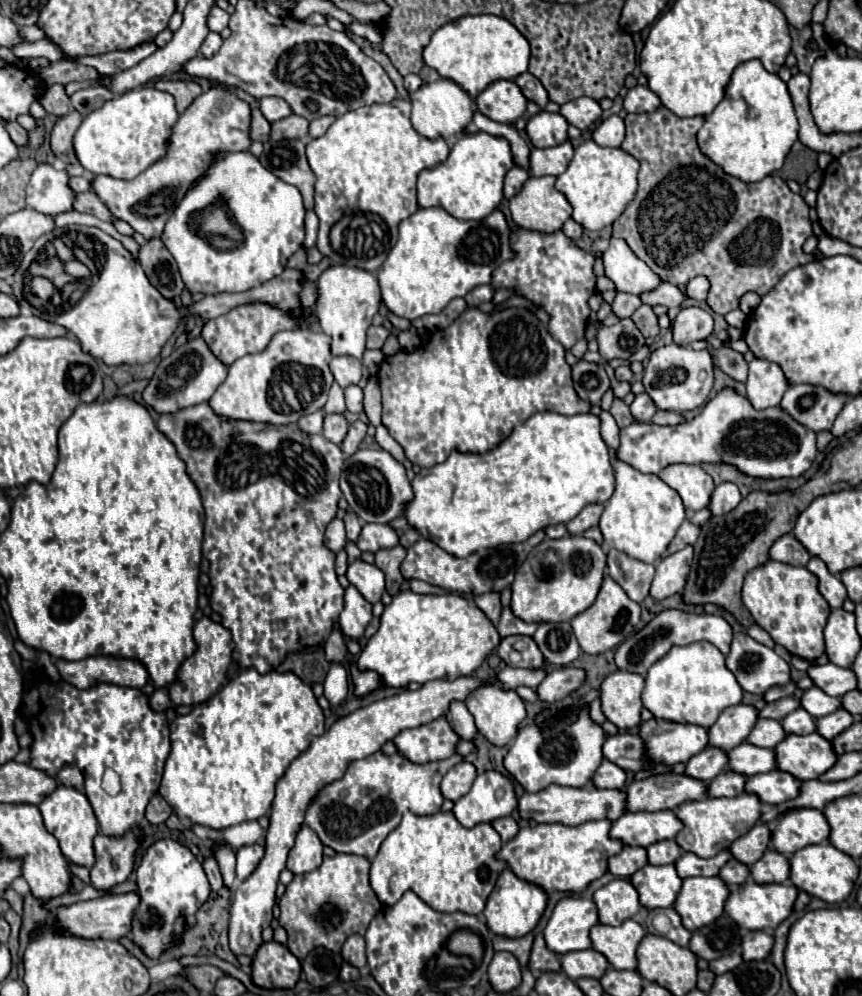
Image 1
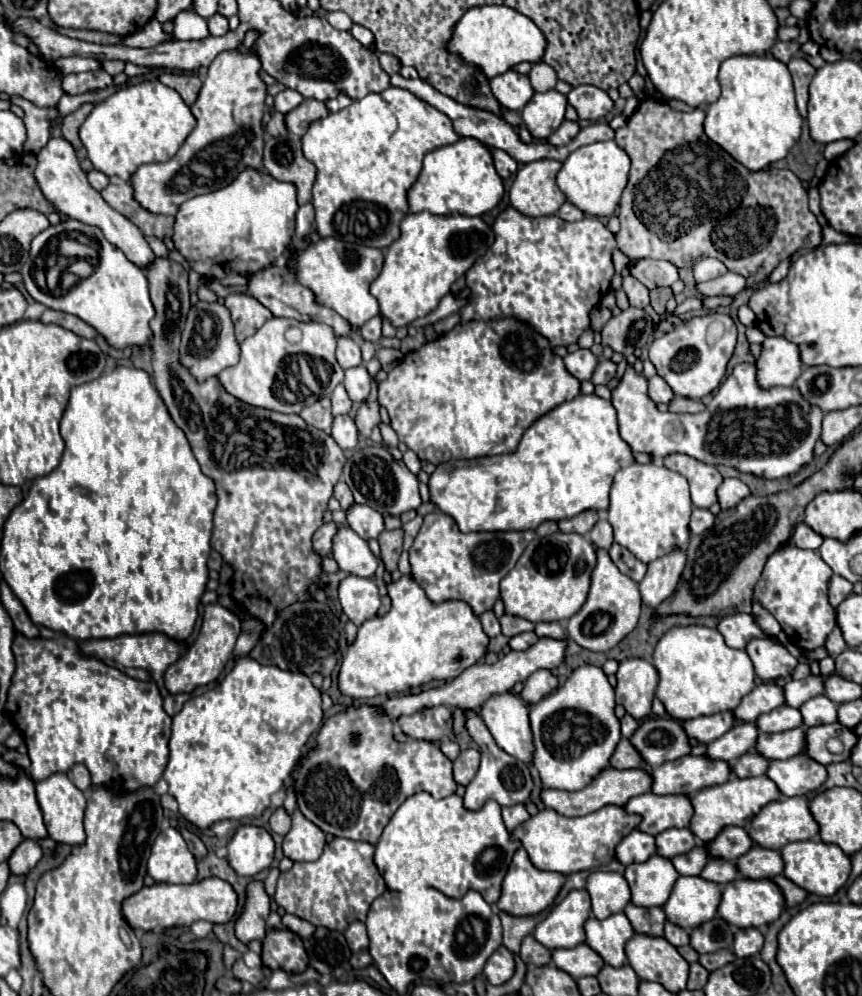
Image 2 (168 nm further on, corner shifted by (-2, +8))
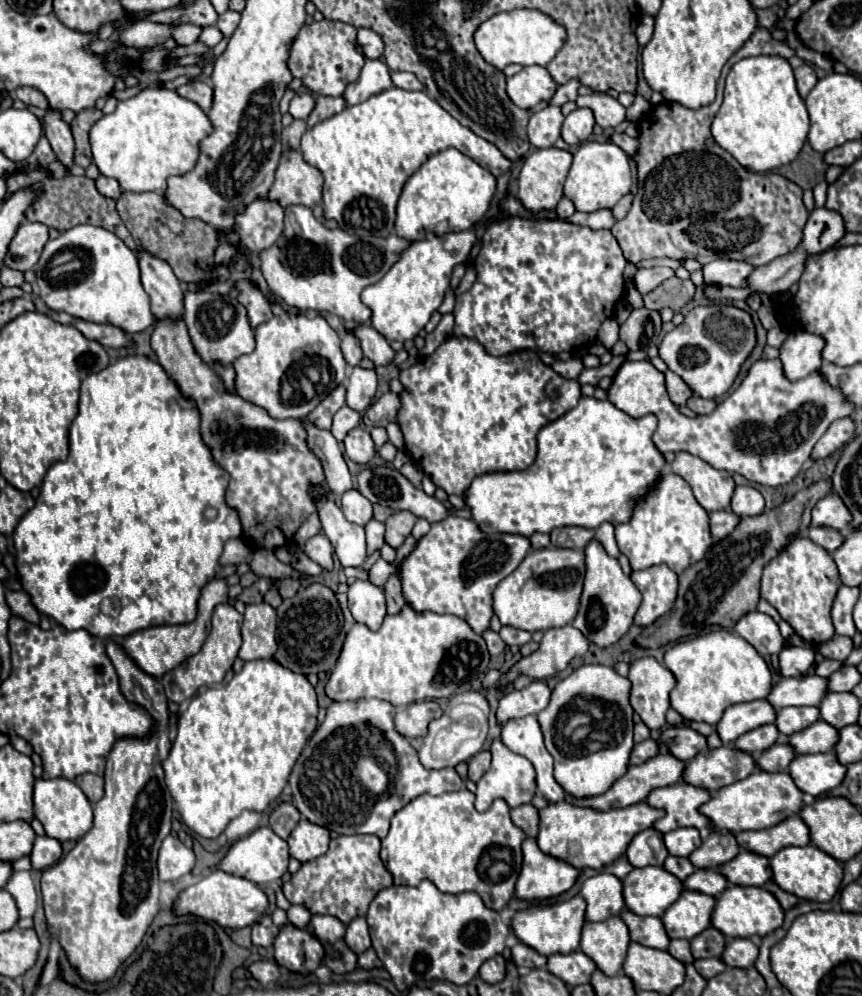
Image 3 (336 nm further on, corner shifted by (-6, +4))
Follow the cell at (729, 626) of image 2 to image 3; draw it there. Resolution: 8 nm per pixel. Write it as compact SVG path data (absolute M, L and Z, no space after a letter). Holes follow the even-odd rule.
M758 610L748 612L738 620L734 630L750 642L762 656L772 656L778 654L780 648L784 646L784 638L778 630L778 624L774 622L772 616L762 614Z

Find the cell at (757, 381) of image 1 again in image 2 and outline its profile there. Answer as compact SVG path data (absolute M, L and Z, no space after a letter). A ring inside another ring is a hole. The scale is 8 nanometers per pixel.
M766 338L756 358L756 380L762 390L792 386L802 372L796 344L784 338Z

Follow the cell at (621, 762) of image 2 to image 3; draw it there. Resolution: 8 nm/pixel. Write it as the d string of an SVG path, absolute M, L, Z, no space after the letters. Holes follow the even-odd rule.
M648 738L648 740L634 746L632 756L630 756L630 764L642 764L642 762L646 762L648 758L652 758L656 754L658 754L658 742Z

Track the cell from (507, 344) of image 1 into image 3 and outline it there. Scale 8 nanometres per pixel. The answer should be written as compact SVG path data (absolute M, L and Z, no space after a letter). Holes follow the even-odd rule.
M456 336L444 340L434 354L426 356L416 366L402 370L400 382L406 390L400 394L402 408L398 426L404 434L406 450L436 488L456 496L464 496L476 476L526 470L536 460L538 430L572 410L580 400L578 380L558 376L550 366L540 362L536 352L522 350L510 356L490 356L476 340Z

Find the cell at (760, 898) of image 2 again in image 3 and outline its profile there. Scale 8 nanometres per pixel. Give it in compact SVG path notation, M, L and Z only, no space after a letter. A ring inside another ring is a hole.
M728 886L718 898L712 912L712 928L720 930L728 938L752 938L752 936L766 936L772 930L780 928L784 922L784 910L778 900L764 888L756 886Z

